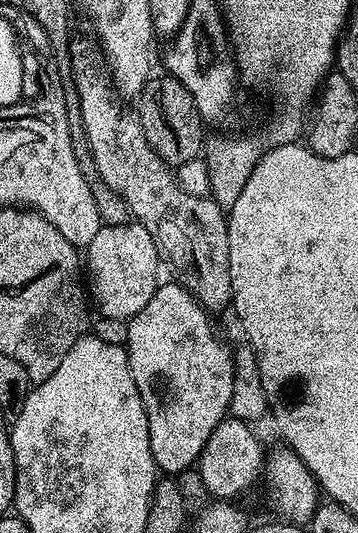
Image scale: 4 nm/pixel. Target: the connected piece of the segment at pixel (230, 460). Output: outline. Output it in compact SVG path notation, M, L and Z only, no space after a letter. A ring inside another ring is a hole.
M229 415L216 427L214 434L206 438L206 446L202 446L202 454L194 468L202 474L202 482L206 482L209 497L220 502L232 502L240 498L236 496L261 483L266 463L266 448L260 445L259 438L252 433L252 428L249 421Z

